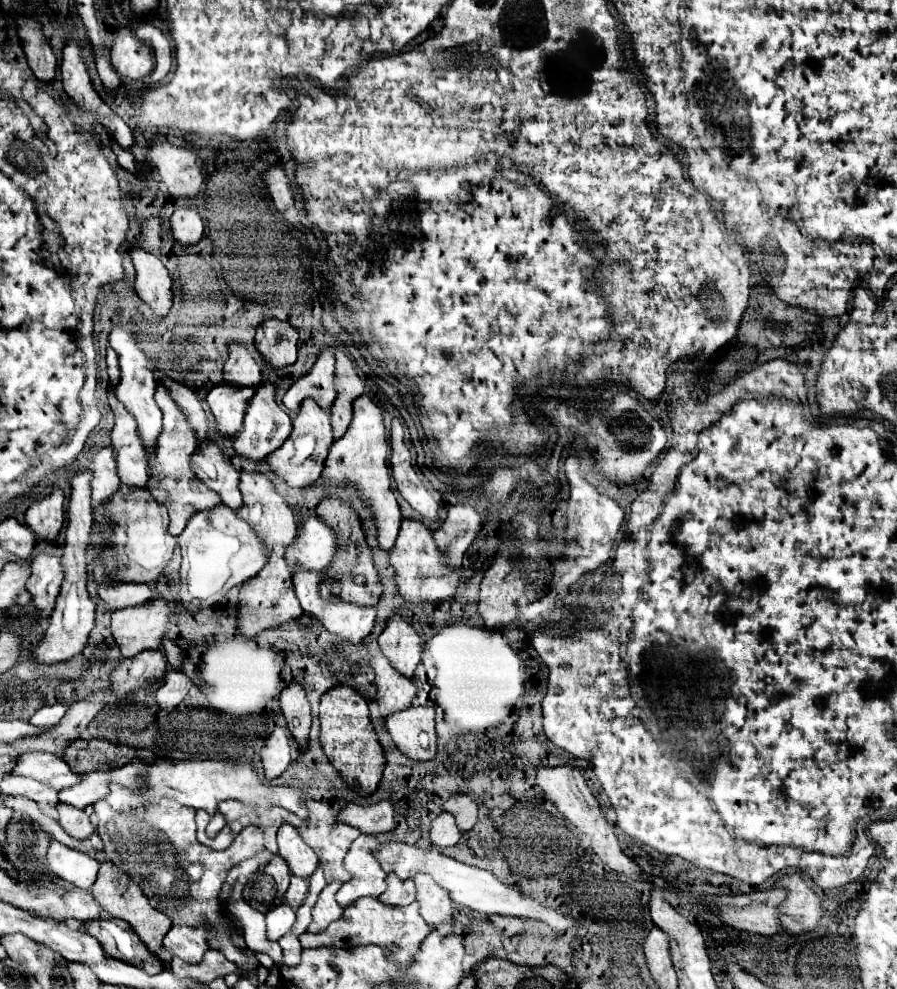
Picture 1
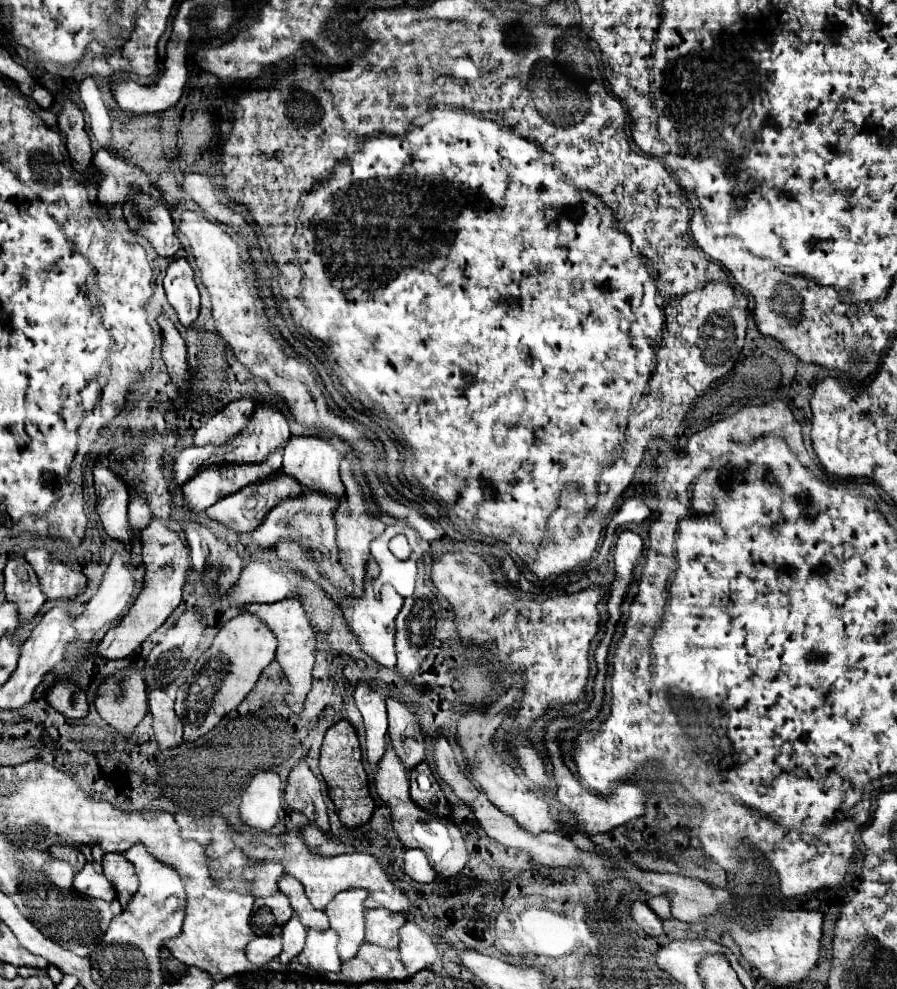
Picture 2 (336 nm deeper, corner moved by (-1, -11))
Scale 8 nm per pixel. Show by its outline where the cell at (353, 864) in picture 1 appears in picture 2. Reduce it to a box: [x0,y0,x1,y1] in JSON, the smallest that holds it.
[325,888,365,962]

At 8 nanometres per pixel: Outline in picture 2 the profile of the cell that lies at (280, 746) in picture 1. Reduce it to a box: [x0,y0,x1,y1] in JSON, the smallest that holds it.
[239,772,281,832]

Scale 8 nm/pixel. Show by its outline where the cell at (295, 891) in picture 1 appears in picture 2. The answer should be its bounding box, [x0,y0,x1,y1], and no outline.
[279,916,307,972]

